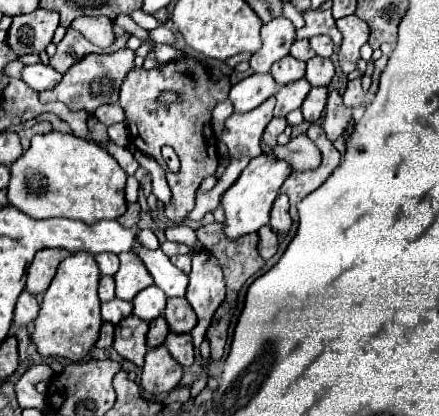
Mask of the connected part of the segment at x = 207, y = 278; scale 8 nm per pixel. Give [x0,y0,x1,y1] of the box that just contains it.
[186,250,226,348]

